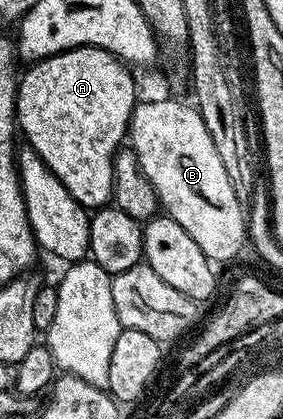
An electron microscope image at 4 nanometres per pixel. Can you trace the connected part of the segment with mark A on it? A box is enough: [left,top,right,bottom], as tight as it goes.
[16,45,139,211]

